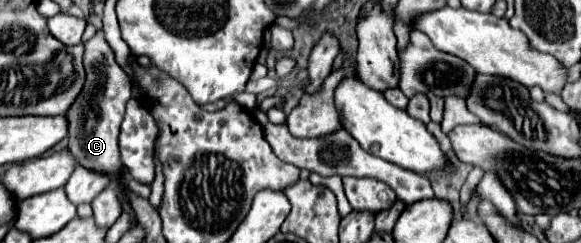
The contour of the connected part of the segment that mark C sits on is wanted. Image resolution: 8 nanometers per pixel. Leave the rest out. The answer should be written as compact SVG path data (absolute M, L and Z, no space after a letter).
M98 31L90 41L84 43L84 71L86 81L80 97L68 109L68 151L76 157L76 163L84 169L98 171L110 179L110 185L118 189L120 201L124 201L124 209L130 209L128 197L122 187L124 179L124 165L120 161L118 151L118 133L124 119L124 109L128 97L132 97L132 83L128 73L116 63L114 51L104 39L104 33Z

